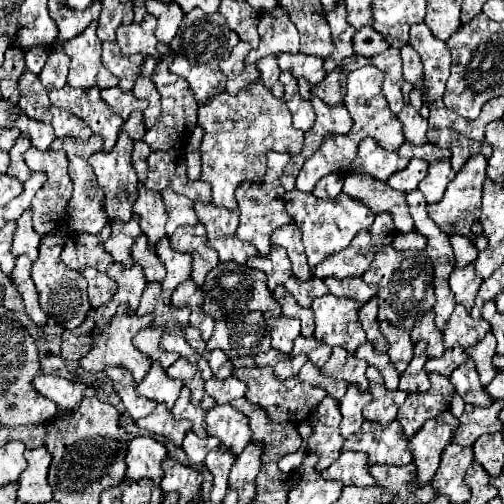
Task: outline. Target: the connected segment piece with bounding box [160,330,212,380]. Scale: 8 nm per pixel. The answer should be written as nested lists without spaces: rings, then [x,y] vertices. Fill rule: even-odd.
[[[182,330],[172,332],[172,334],[164,334],[164,336],[162,336],[160,350],[164,350],[164,352],[176,352],[176,354],[180,354],[182,358],[186,358],[190,364],[196,364],[196,366],[200,368],[200,372],[202,372],[202,380],[210,380],[210,378],[212,378],[212,370],[210,370],[208,362],[206,362],[196,350],[188,348]]]

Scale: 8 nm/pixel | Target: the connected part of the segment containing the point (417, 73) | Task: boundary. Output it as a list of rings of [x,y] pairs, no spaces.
[[[408,44],[400,50],[402,56],[402,64],[404,64],[404,80],[422,88],[420,80],[422,80],[422,60],[418,56],[416,50],[412,50]]]

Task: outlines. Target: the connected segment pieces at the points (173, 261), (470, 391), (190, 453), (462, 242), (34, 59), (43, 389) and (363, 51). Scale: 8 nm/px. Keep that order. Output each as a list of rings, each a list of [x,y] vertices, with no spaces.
[[[164,238],[164,240],[160,240],[156,244],[156,254],[158,254],[158,258],[162,260],[162,264],[166,268],[166,278],[162,282],[162,298],[168,304],[172,292],[180,286],[180,282],[188,280],[188,276],[190,276],[190,270],[192,270],[190,256],[188,254],[174,252],[170,248],[168,238]]]
[[[466,360],[462,366],[458,366],[452,372],[450,380],[452,380],[456,392],[462,396],[462,400],[466,404],[472,404],[472,406],[488,406],[488,404],[492,404],[490,396],[486,394],[484,386],[478,380],[478,372],[476,372],[472,360]]]
[[[188,432],[186,438],[184,438],[184,444],[182,444],[182,450],[186,452],[190,464],[202,464],[206,454],[210,450],[214,450],[218,446],[218,440],[216,438],[196,438],[194,432]]]
[[[450,236],[450,242],[452,242],[452,248],[454,248],[454,254],[458,256],[458,266],[464,268],[464,266],[468,266],[470,262],[476,260],[478,250],[472,244],[470,238],[466,238],[466,236]]]
[[[30,48],[26,52],[26,68],[32,72],[32,74],[40,74],[44,62],[46,62],[46,56],[48,50],[46,48]]]
[[[44,374],[36,376],[32,386],[44,398],[52,400],[58,406],[58,410],[68,410],[68,412],[74,412],[80,406],[82,398],[84,398],[82,392],[86,390],[84,384],[70,382],[70,380],[58,378],[58,376],[44,376]]]
[[[362,28],[354,36],[354,52],[360,56],[370,58],[370,56],[376,56],[388,48],[390,48],[390,44],[374,28]]]

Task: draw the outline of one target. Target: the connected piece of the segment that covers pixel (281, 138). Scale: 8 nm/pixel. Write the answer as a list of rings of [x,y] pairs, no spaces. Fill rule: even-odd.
[[[258,80],[244,88],[238,96],[226,92],[200,104],[198,124],[204,128],[202,154],[202,180],[212,186],[212,202],[218,208],[236,210],[234,192],[240,184],[260,184],[266,170],[266,154],[270,150],[300,154],[304,144],[304,132],[292,126],[292,114],[284,100],[278,100]]]

